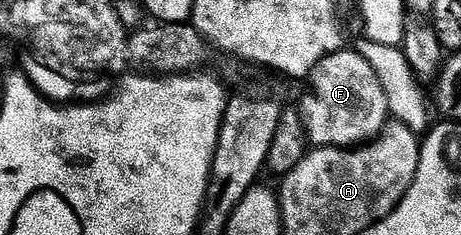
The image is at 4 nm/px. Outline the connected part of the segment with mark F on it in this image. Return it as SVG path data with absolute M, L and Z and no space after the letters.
M341 50L328 56L306 78L308 89L300 96L298 111L304 123L304 135L309 145L317 148L354 148L367 144L378 135L389 123L390 113L386 94L382 90L382 82L378 82L378 74L370 67L370 62L360 56L359 51Z

